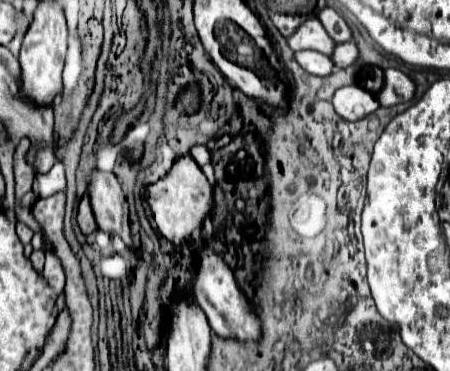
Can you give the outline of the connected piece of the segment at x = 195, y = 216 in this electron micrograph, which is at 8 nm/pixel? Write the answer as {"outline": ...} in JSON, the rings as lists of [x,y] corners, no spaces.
{"outline":[[[180,157],[166,177],[148,185],[146,201],[152,209],[158,231],[174,245],[186,243],[214,213],[214,187],[192,157]]]}

